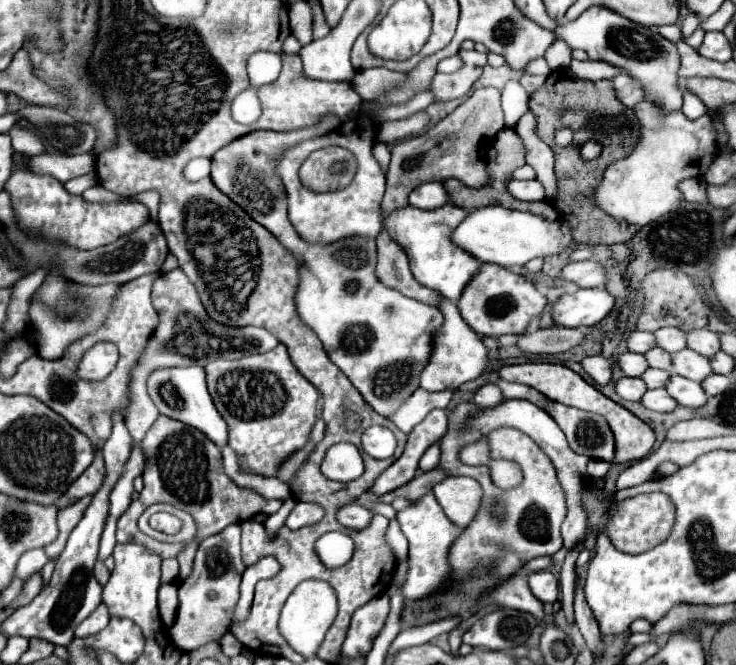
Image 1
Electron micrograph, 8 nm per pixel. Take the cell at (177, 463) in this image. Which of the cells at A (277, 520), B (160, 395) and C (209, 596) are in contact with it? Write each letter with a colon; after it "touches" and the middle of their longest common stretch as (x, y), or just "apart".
A: touches (277, 511)
B: touches (193, 427)
C: touches (215, 533)

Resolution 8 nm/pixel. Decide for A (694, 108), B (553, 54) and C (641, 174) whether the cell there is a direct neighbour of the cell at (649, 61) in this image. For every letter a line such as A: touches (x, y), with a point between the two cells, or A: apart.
A: touches (682, 99)
B: touches (564, 43)
C: touches (659, 107)

